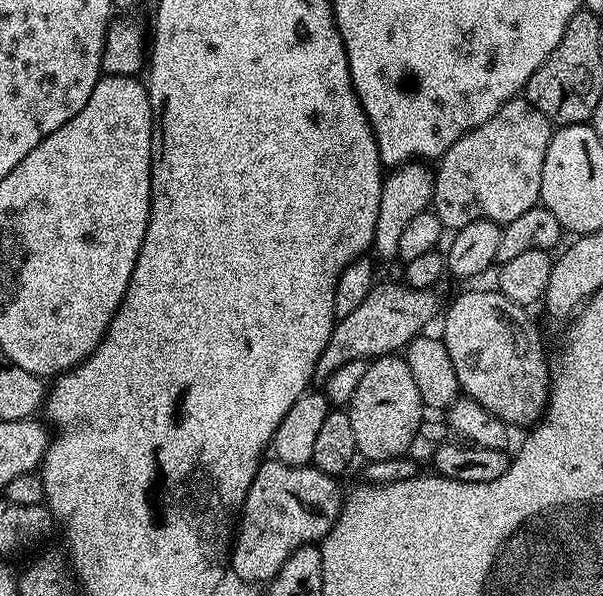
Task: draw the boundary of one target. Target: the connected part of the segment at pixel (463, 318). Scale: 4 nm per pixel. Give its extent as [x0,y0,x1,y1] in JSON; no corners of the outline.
[441,291,553,427]

